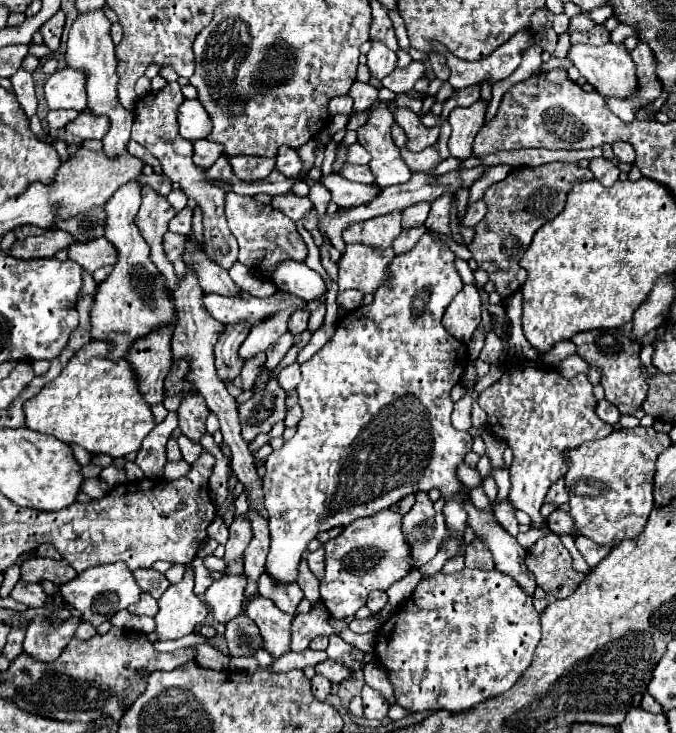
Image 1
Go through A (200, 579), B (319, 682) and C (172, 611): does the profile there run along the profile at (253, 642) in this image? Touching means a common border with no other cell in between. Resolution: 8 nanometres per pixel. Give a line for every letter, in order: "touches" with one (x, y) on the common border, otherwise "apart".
A: apart
B: apart
C: apart

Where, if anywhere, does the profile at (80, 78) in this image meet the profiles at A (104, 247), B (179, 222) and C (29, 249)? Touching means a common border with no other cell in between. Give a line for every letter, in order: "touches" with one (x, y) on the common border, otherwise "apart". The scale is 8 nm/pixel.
A: apart
B: apart
C: apart

